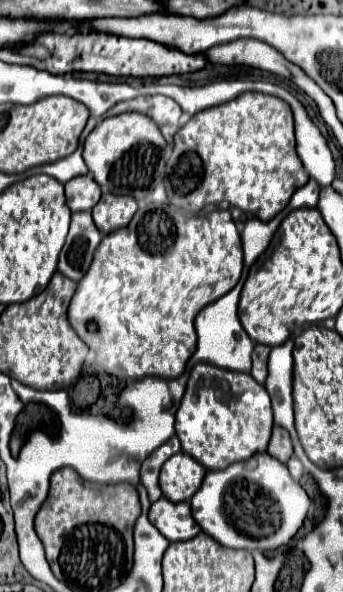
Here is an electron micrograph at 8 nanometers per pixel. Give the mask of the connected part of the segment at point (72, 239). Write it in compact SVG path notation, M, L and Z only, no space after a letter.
M74 212L68 238L60 252L58 270L66 274L70 280L78 282L86 274L100 240L102 240L102 232L98 232L92 214Z

